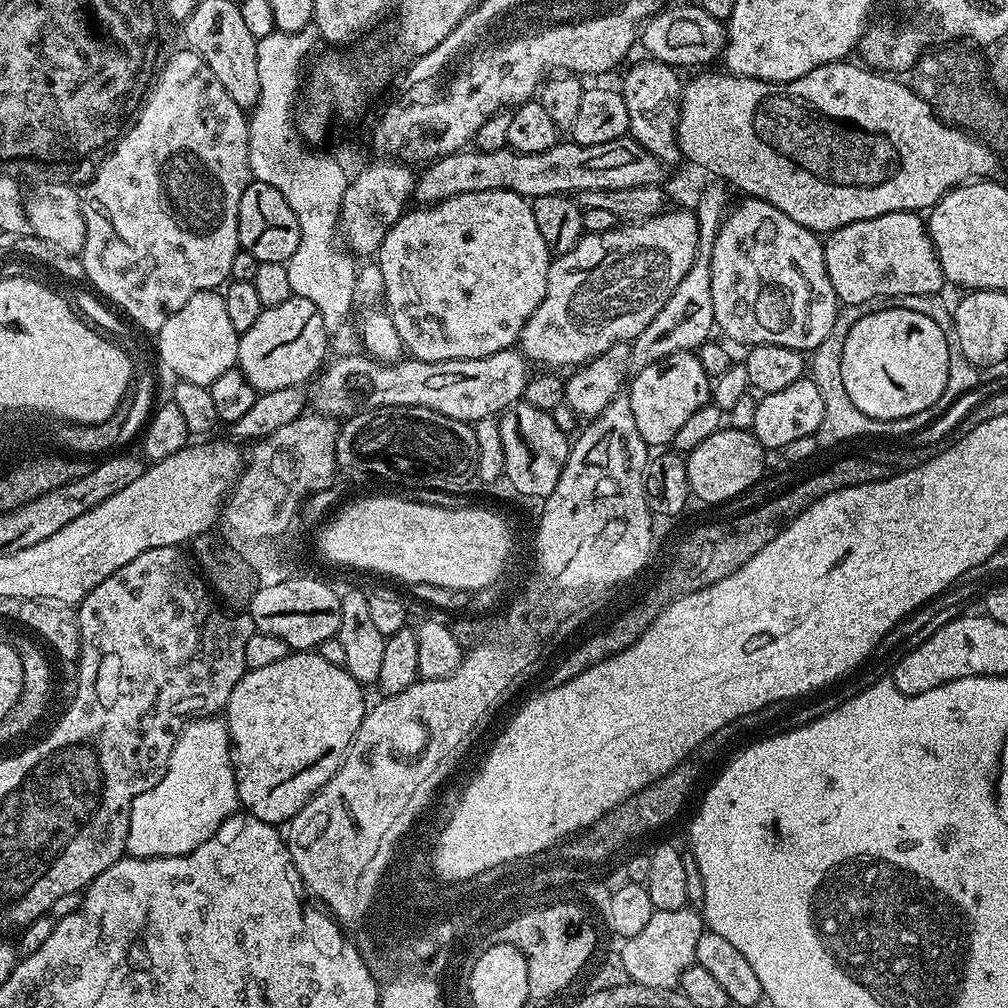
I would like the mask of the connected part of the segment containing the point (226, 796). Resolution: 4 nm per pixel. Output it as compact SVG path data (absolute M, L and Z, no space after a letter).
M196 718L185 723L184 731L176 738L170 754L166 774L150 790L138 794L130 810L127 855L130 856L186 856L202 846L206 838L237 811L236 775L232 769L232 746L228 742L228 725L220 718Z

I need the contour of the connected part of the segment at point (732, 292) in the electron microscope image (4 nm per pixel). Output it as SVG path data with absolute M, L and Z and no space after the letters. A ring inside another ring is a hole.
M755 198L741 201L737 208L735 205L725 215L712 251L710 294L714 294L716 328L743 346L777 344L807 353L820 345L826 334L830 334L830 326L834 326L838 311L834 286L830 286L830 274L826 274L821 237L794 222L794 218L782 214L782 210L770 202Z

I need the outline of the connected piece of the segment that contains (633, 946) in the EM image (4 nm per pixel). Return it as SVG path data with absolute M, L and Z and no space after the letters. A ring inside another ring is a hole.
M685 906L674 911L656 910L641 933L625 939L628 945L624 952L626 966L645 985L661 986L664 991L671 991L679 985L685 969L695 963L694 947L705 930L703 915L691 907Z

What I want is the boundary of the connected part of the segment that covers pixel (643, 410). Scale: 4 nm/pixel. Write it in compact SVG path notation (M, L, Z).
M679 352L639 369L631 377L630 387L626 392L634 410L638 434L642 434L649 446L671 445L678 429L688 419L694 418L694 410L702 410L702 406L709 403L712 386L713 381L706 374L706 370L702 370L702 362L692 352Z

